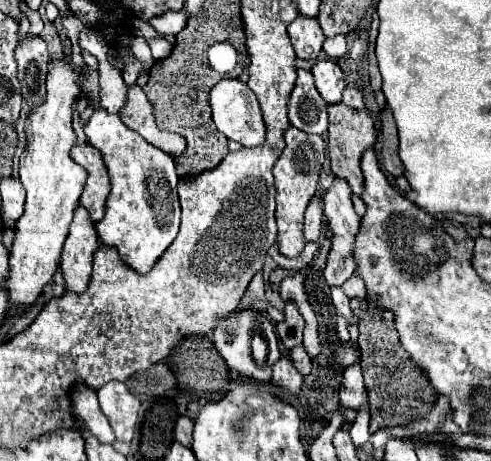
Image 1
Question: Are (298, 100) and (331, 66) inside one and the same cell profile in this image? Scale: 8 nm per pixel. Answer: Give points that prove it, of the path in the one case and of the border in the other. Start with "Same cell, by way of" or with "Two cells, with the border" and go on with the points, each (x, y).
Two cells, with the border (311, 71), (314, 77), (314, 82), (317, 91), (321, 94), (322, 100), (325, 100), (327, 104)

